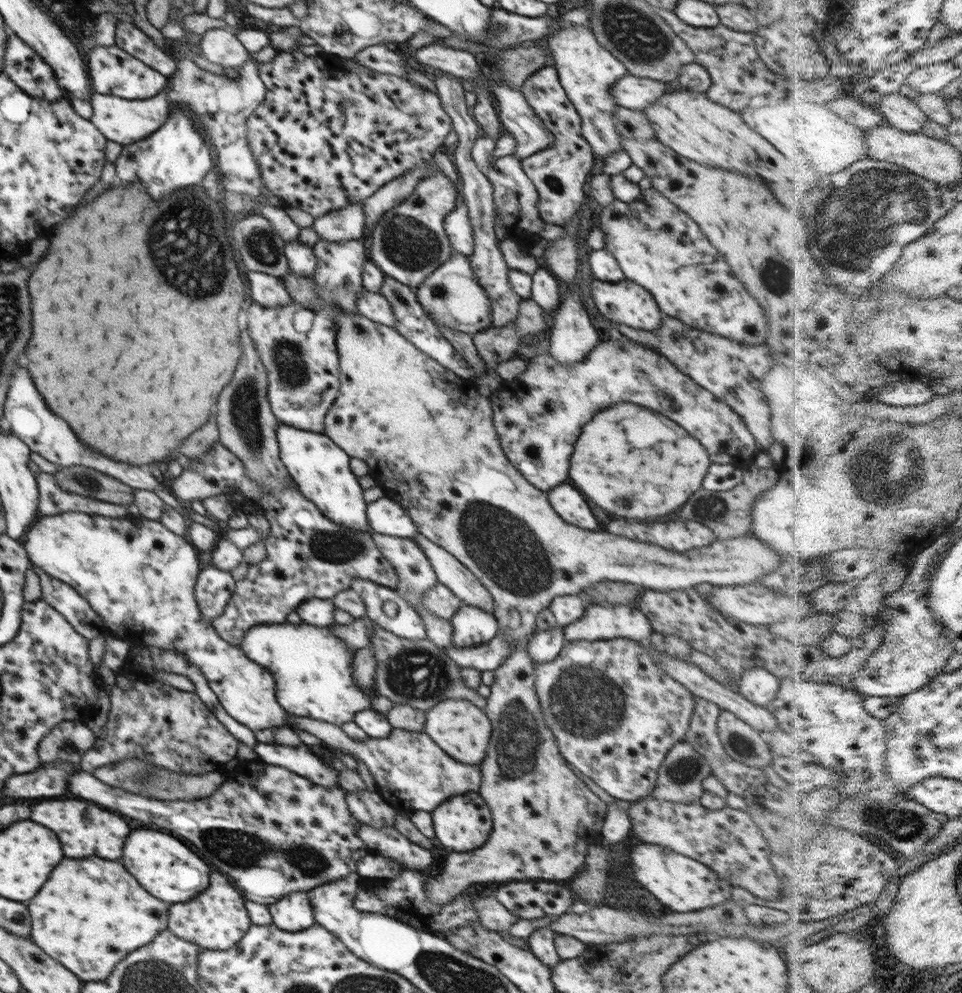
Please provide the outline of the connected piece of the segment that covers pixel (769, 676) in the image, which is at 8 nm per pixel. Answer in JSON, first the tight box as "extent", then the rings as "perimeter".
{"extent":[738,666,780,707],"perimeter":[[[754,666],[743,671],[738,692],[745,699],[766,707],[777,695],[779,683],[780,679],[775,674],[760,666]]]}

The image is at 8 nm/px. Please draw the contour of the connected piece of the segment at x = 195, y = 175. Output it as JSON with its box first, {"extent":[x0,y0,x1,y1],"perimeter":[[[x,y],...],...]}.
{"extent":[114,107,215,198],"perimeter":[[[172,107],[167,121],[158,130],[143,140],[123,146],[114,162],[122,184],[142,182],[150,190],[152,198],[162,198],[166,192],[202,184],[203,178],[214,166],[215,158],[211,147],[198,130],[188,114],[184,114],[180,108]]]}

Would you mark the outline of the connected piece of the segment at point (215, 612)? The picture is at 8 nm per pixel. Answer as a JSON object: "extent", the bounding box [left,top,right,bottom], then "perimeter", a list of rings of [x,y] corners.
{"extent":[195,566,236,619],"perimeter":[[[214,566],[202,569],[195,584],[195,597],[202,619],[218,618],[228,604],[236,585],[230,572]]]}

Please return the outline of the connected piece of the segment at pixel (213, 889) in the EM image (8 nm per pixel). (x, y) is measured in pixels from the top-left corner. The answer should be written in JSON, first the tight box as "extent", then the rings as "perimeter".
{"extent":[167,872,250,950],"perimeter":[[[214,872],[204,894],[192,902],[170,906],[167,929],[174,936],[197,944],[202,950],[228,950],[238,944],[250,928],[245,899],[229,877]]]}

